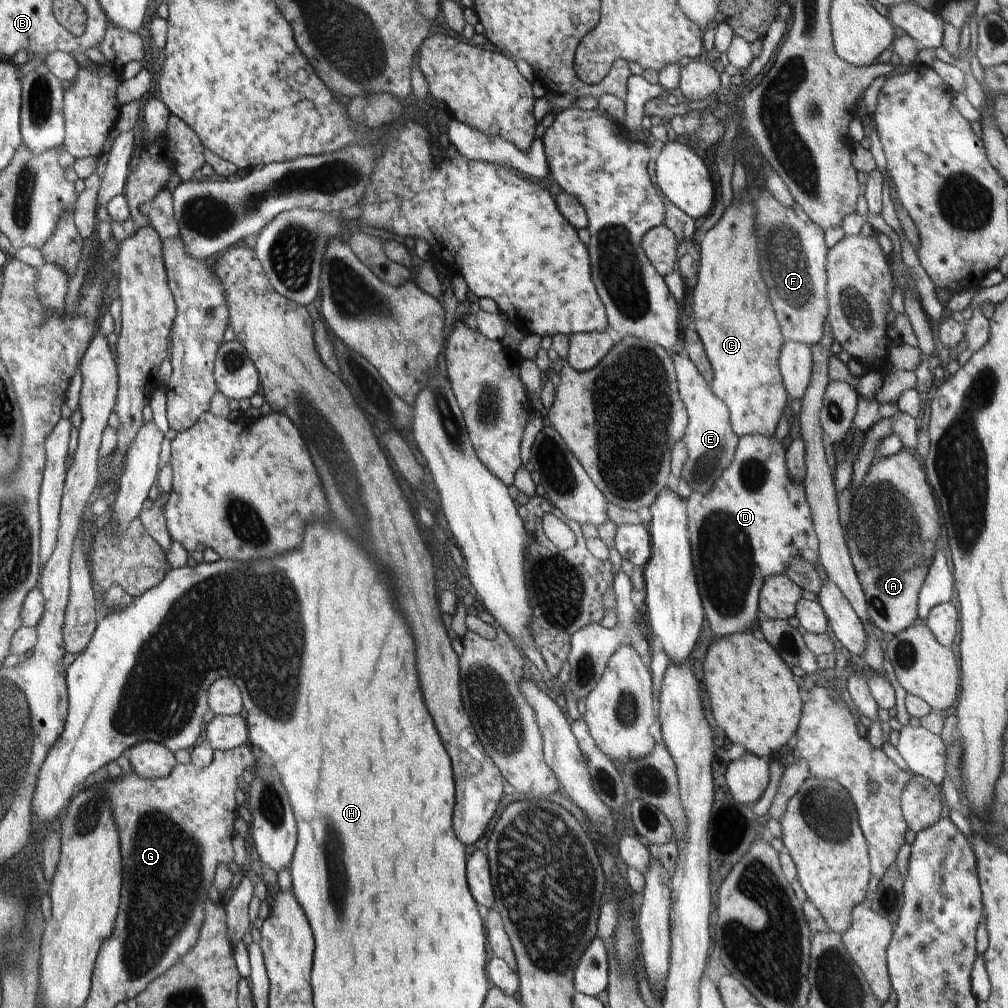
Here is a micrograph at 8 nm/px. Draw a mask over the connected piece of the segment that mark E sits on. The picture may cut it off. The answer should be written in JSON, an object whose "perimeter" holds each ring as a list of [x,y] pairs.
{"perimeter":[[[672,356],[677,372],[679,395],[687,408],[689,423],[684,433],[688,460],[683,464],[680,478],[684,478],[694,493],[708,492],[722,472],[732,464],[739,436],[733,431],[729,410],[713,392],[689,358]]]}

